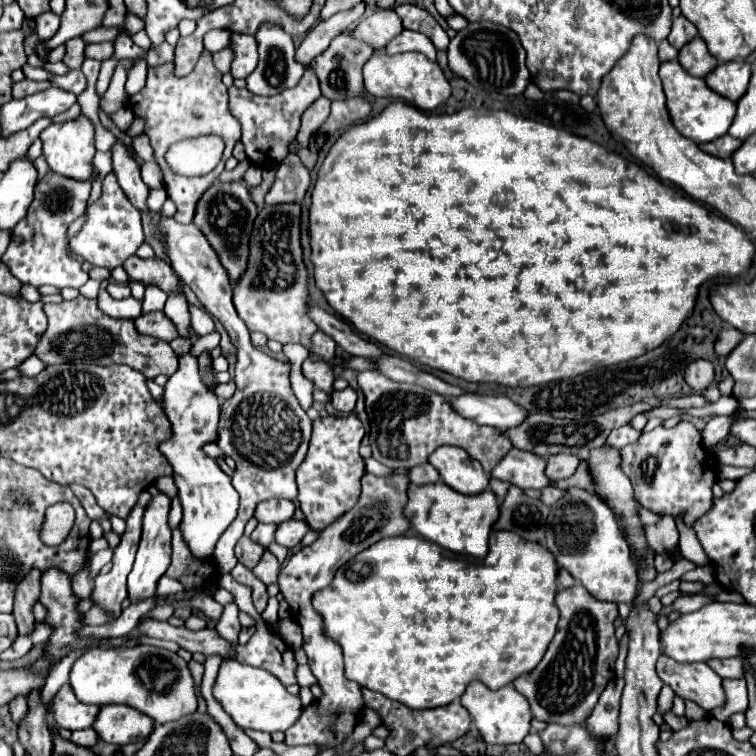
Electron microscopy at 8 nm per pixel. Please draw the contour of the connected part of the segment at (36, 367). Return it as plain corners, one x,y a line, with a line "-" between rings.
30,356
28,360
22,362
22,366
16,366
16,370
20,372
20,376
26,376
26,378
32,378
32,376
38,374
42,368
44,368
44,364
40,362
38,356

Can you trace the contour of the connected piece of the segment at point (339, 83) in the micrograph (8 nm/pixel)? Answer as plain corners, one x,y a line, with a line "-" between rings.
344,32
340,36
336,36
332,40
332,44
328,46
328,50
324,52
324,56
318,56
318,60
314,60
312,68
318,72
318,80
322,84
322,94
326,98
332,100
340,100
346,96
362,96
362,64
366,64
366,60
374,54
374,48
358,38
354,38
350,32

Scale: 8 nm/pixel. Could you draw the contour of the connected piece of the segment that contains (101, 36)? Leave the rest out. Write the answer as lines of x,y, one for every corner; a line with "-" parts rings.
101,26
100,28
97,28
95,30
92,30
90,32
84,33
81,38
89,43
100,43
103,41
111,41
113,42
117,35
121,32
127,32
126,29
119,29
119,28
105,28

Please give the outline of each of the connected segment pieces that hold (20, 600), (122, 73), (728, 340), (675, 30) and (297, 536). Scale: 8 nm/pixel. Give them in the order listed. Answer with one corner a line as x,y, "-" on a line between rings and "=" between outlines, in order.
34,570
18,586
16,602
14,602
14,612
12,612
12,616
16,618
16,624
18,624
18,632
22,636
32,634
32,630
34,630
32,608
38,602
38,598
40,598
40,572
=
121,59
116,64
116,70
114,70
114,76
110,80
110,86
104,94
104,100
100,102
100,106
106,110
106,114
114,114
118,108
126,106
128,104
128,96
124,92
124,82
127,79
127,71
132,67
134,60
=
724,326
720,332
718,332
718,338
714,342
714,352
718,356
728,356
730,350
734,348
734,344
738,344
738,340
742,340
742,332
738,332
736,328
730,328
730,326
=
678,16
678,18
674,18
674,24
672,24
672,32
668,36
668,42
674,48
680,50
684,44
688,44
692,38
696,38
696,34
698,34
696,26
690,20
686,20
684,16
=
286,520
282,524
278,524
276,528
276,542
280,546
286,546
286,548
294,548
300,544
300,540
306,536
306,532
310,530
310,526
304,522
304,520

